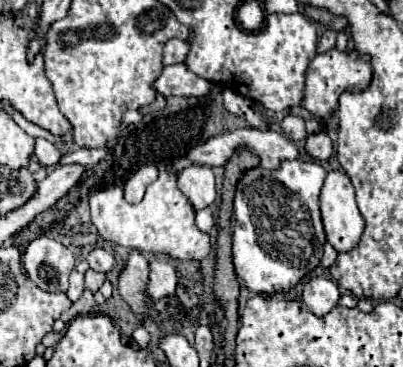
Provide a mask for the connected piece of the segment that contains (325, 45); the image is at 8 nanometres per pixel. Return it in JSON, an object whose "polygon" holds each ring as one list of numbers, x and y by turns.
{"polygon":[[328,28,328,30,324,32,324,36,320,38,320,42,318,42,318,54,328,52,330,48,334,48,334,44,336,44,336,32]]}

